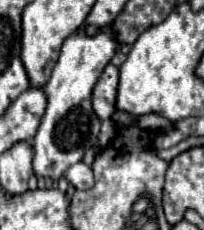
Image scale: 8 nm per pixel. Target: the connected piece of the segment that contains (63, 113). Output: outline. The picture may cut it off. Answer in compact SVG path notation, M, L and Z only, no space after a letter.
M80 26L74 34L64 40L60 50L60 58L52 70L52 78L44 86L48 96L48 108L42 118L42 124L32 140L34 144L34 172L38 176L50 176L54 180L62 178L64 172L82 160L86 146L96 146L100 120L92 110L92 88L100 78L102 70L110 62L118 48L118 40L114 38L112 26L100 28L94 36L86 34L86 28Z

